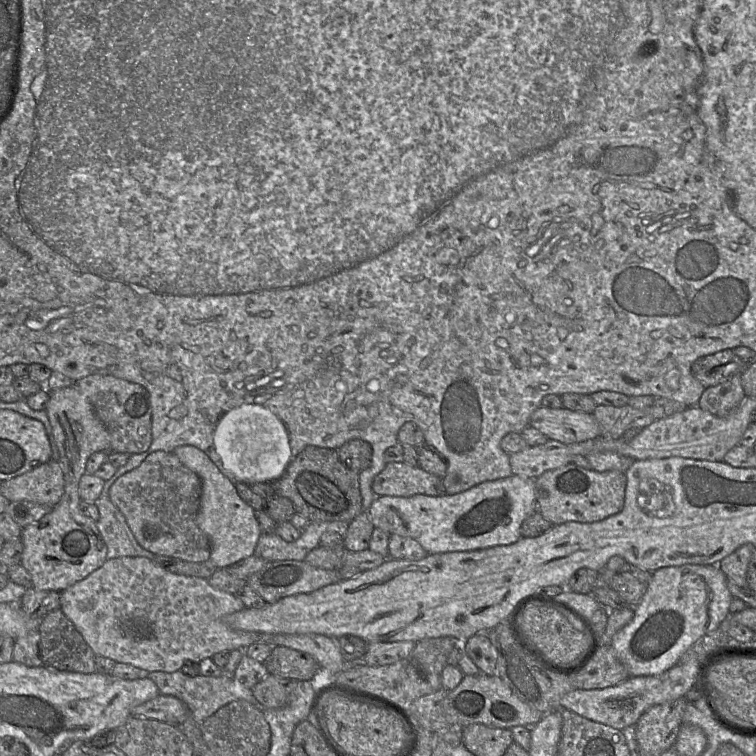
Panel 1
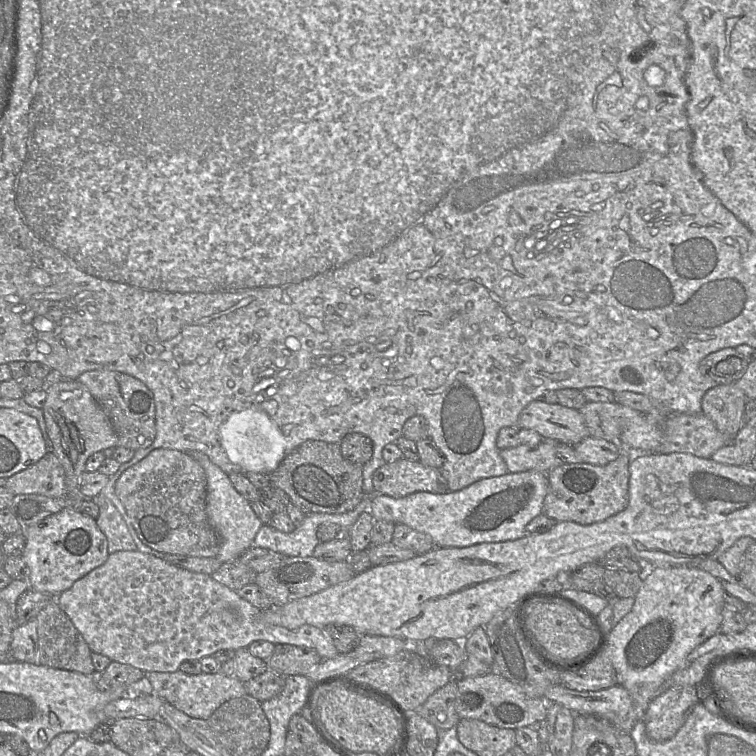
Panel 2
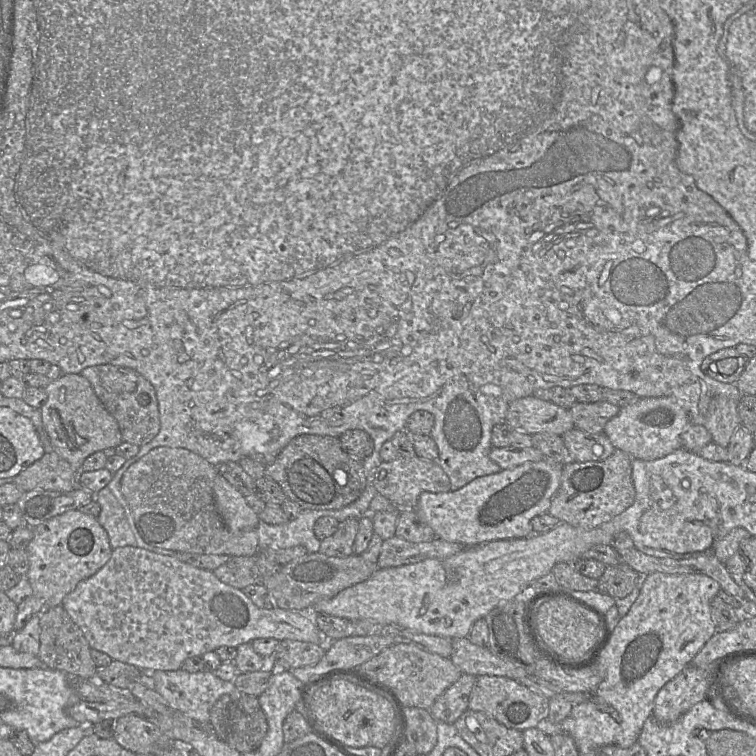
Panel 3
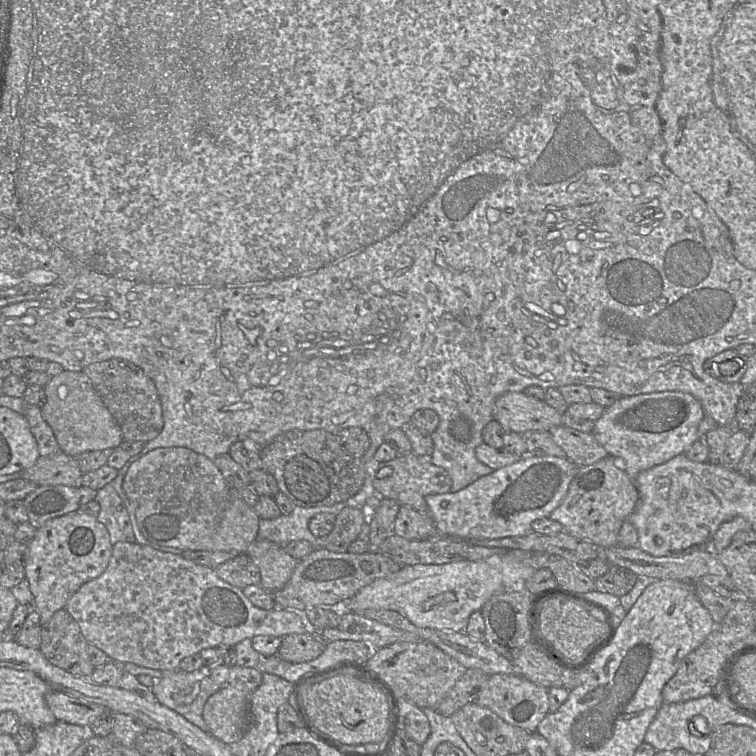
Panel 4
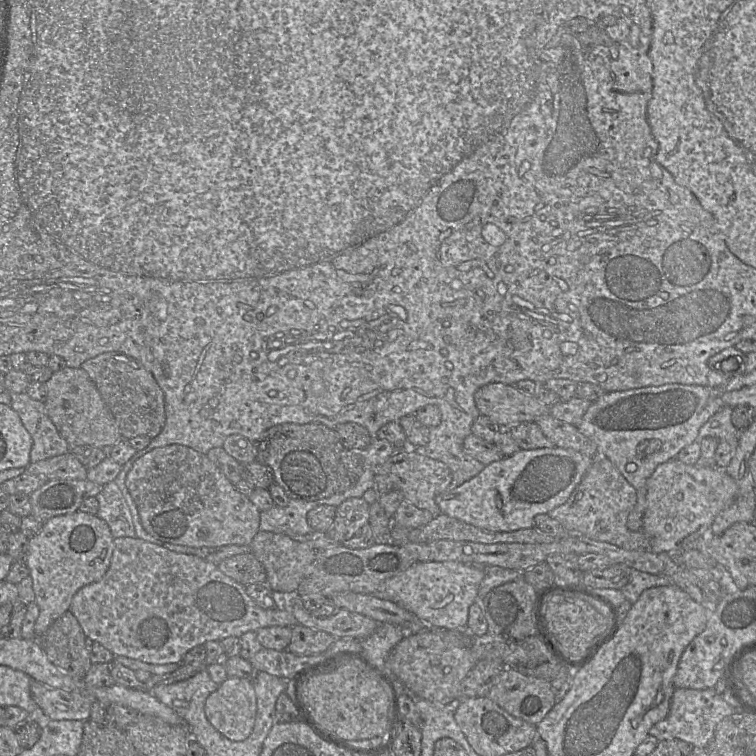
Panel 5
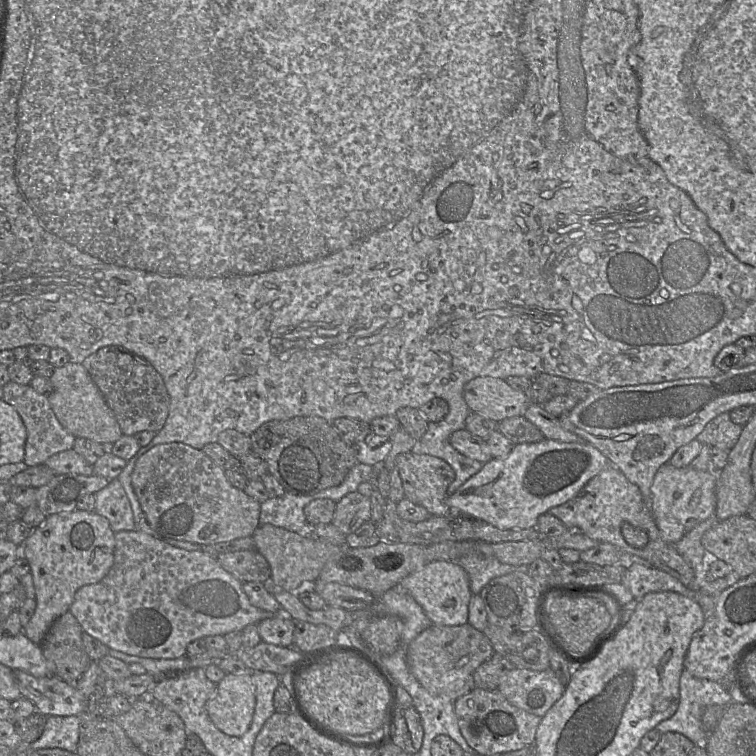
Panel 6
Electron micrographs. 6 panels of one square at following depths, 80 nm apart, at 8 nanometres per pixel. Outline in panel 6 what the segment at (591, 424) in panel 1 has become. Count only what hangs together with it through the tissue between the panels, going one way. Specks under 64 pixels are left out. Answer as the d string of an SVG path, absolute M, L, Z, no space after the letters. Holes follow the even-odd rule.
M493 376L472 379L465 385L463 396L471 412L496 422L523 416L533 402L529 395Z

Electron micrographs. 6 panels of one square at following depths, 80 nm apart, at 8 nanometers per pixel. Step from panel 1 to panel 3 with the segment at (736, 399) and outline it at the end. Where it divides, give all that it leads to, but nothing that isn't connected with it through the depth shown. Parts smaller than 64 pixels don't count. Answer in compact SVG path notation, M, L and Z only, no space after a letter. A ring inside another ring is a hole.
M726 396L714 397L708 407L704 426L712 436L712 442L727 448L732 435L741 426L738 401Z

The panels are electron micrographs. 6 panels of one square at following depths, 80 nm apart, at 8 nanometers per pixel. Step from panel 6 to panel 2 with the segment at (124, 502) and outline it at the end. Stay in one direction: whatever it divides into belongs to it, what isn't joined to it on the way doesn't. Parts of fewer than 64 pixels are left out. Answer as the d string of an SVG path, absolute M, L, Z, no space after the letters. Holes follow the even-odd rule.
M102 492L91 500L99 507L99 516L95 520L99 529L107 538L108 553L136 551L136 545L127 528L126 522L113 503Z

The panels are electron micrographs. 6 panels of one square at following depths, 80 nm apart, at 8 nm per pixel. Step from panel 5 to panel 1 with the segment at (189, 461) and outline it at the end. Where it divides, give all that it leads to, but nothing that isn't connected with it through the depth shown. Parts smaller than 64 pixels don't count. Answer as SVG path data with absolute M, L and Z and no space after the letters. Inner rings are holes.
M164 451L149 454L137 468L119 477L109 490L110 501L124 515L134 537L144 549L188 562L205 562L210 559L210 541L196 523L200 496L199 476L184 466L174 453Z

